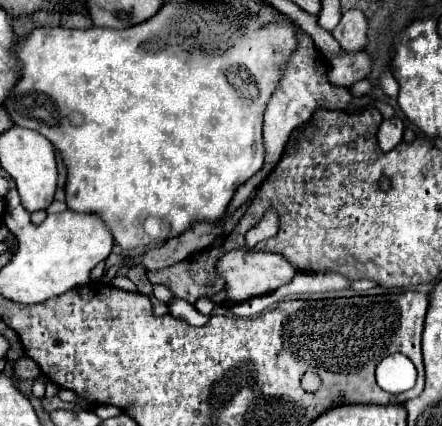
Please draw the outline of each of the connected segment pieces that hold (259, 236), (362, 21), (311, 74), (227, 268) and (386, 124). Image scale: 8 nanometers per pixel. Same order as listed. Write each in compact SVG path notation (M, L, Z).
M268 210L266 216L246 234L246 248L252 250L258 242L272 238L276 232L278 232L278 216L276 216L276 212Z
M356 8L344 12L332 36L340 42L344 52L362 50L366 46L366 16Z
M296 28L296 50L292 52L290 60L286 62L286 66L282 68L282 78L278 80L278 86L274 90L274 94L268 100L266 112L264 112L264 146L266 146L266 164L264 168L252 176L246 184L242 184L234 196L234 200L228 206L226 216L230 216L236 208L240 208L250 194L262 184L262 180L266 178L268 170L272 168L272 164L276 164L284 152L284 144L288 142L288 136L294 128L298 128L300 124L304 124L318 108L326 108L326 110L344 110L350 104L356 104L356 100L350 96L348 88L338 88L332 86L326 78L326 62L322 58L322 54L316 50L312 38L308 34L304 34L302 30Z
M232 250L232 252L224 254L216 264L216 272L224 280L224 290L226 290L226 302L228 304L238 304L238 302L250 300L254 296L270 294L276 288L288 284L298 274L298 270L292 268L292 264L288 264L284 260L284 256L280 256L280 254L246 252L246 250Z
M390 118L382 122L380 128L380 146L382 148L394 148L398 142L402 142L402 132L404 132L404 122L400 118Z

